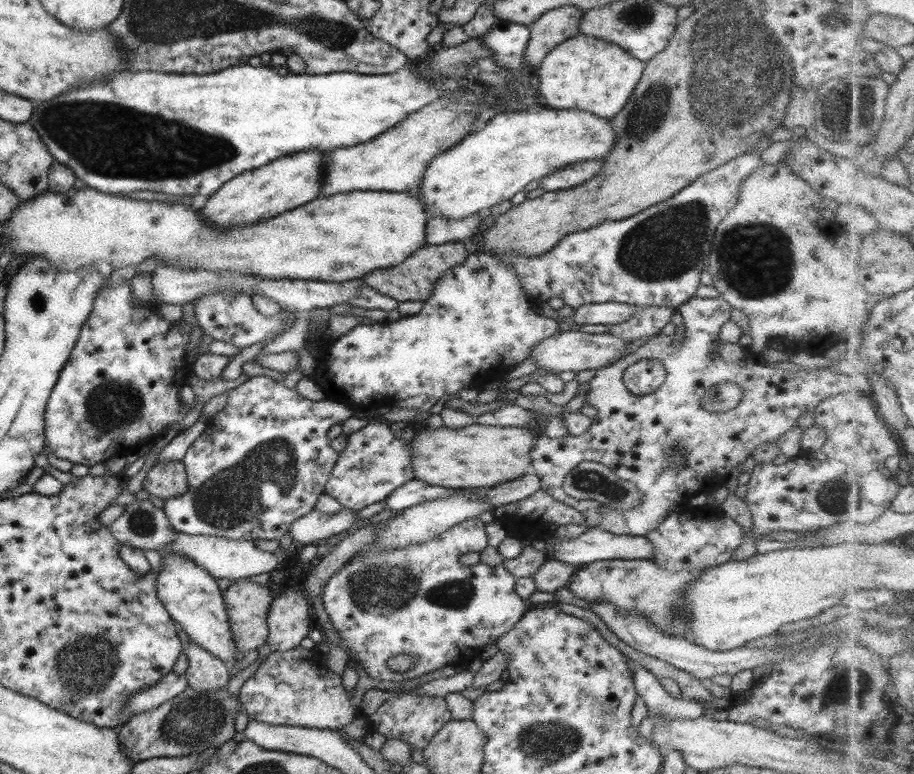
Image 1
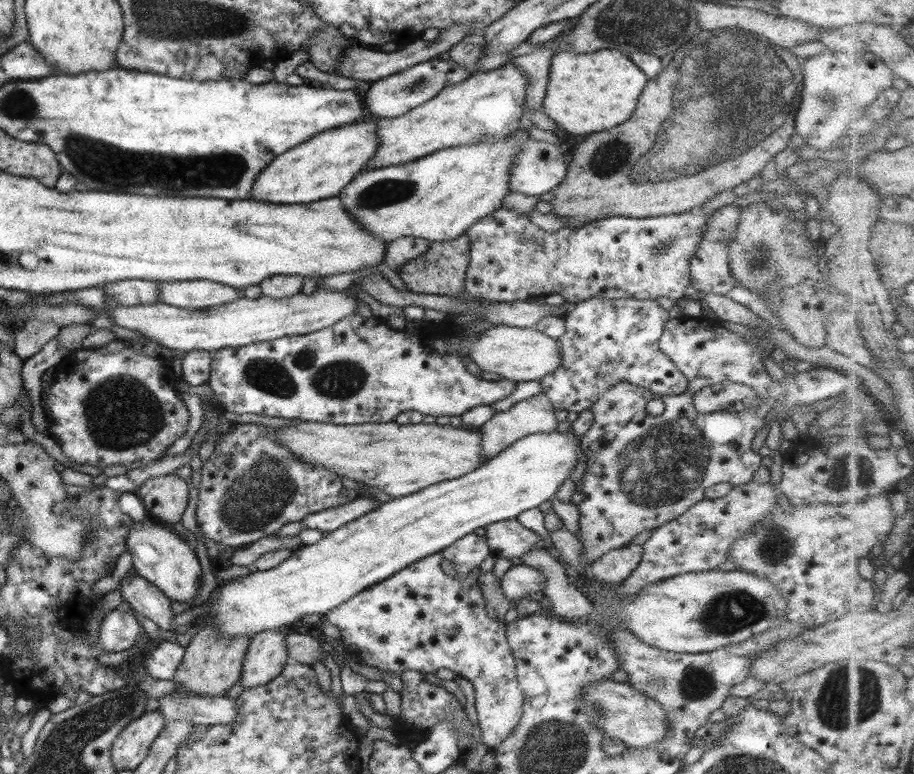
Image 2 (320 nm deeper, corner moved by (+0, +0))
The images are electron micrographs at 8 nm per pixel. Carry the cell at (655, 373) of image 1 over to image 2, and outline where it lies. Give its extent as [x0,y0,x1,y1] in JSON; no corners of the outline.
[538,297,687,413]

